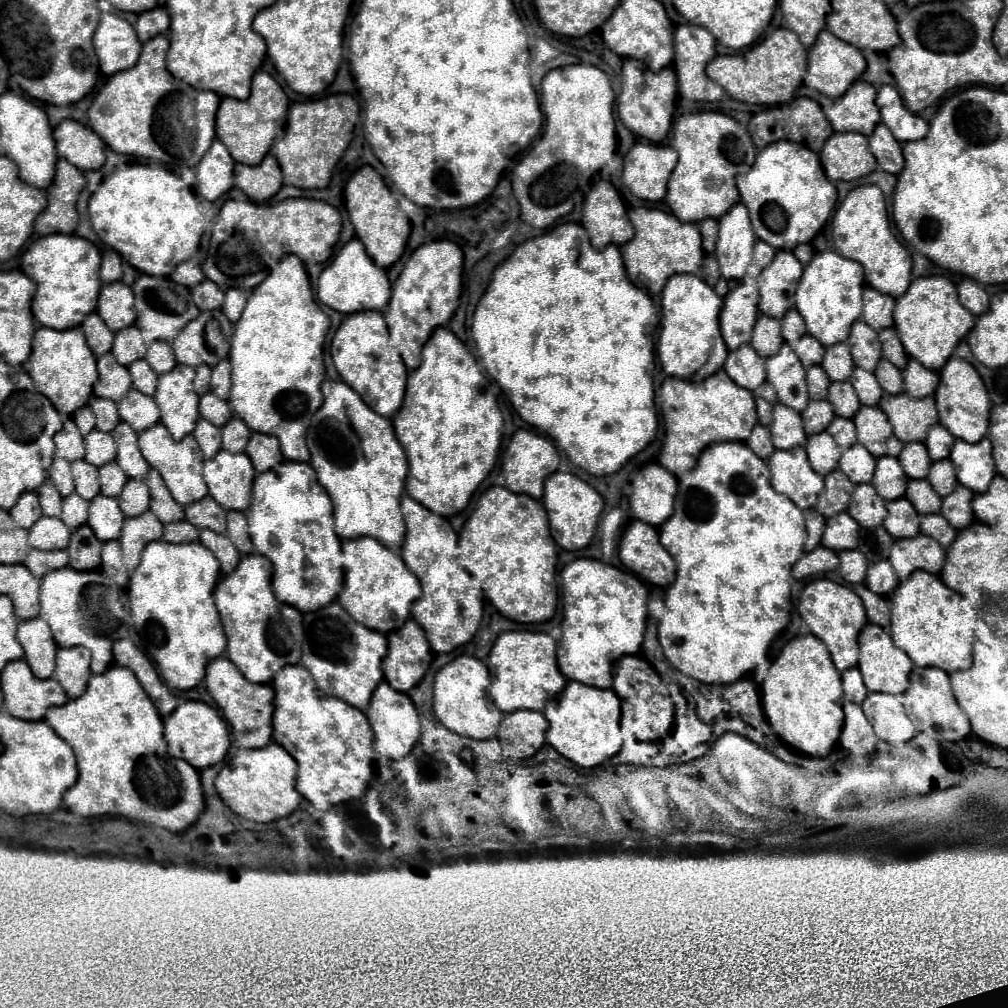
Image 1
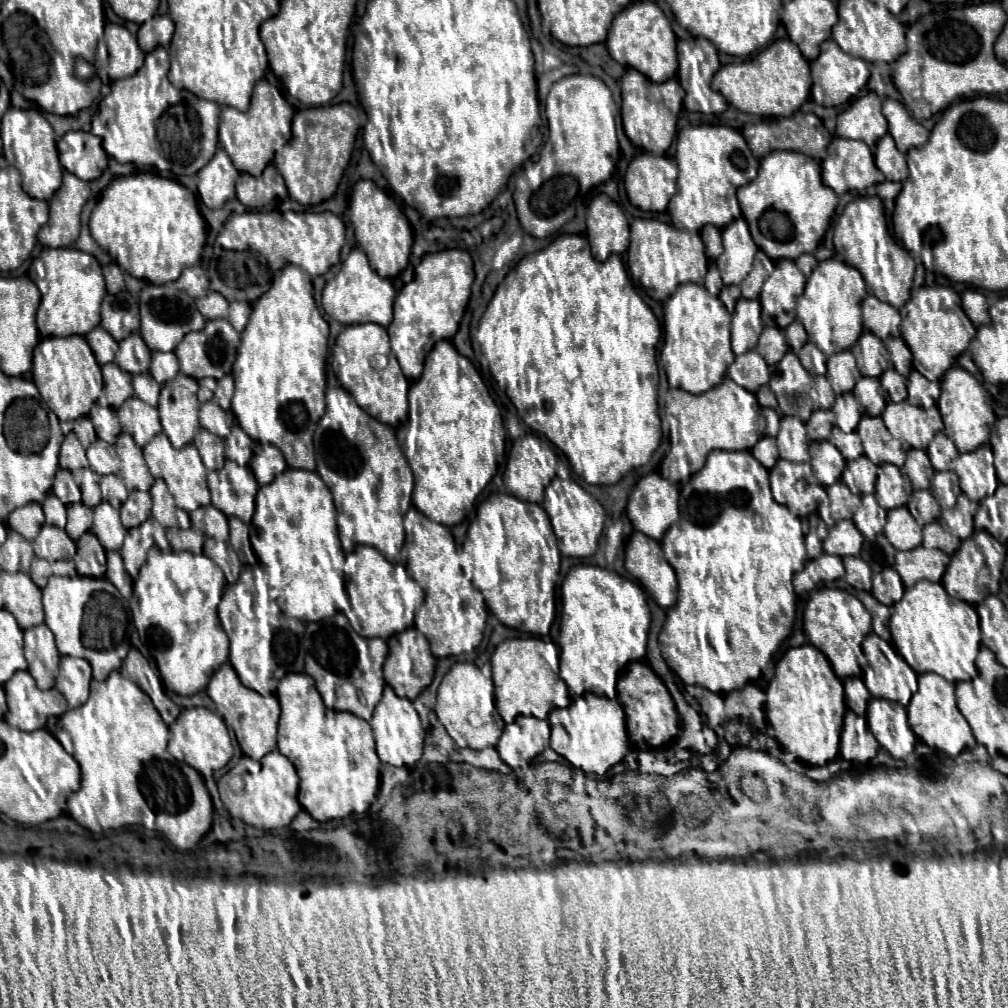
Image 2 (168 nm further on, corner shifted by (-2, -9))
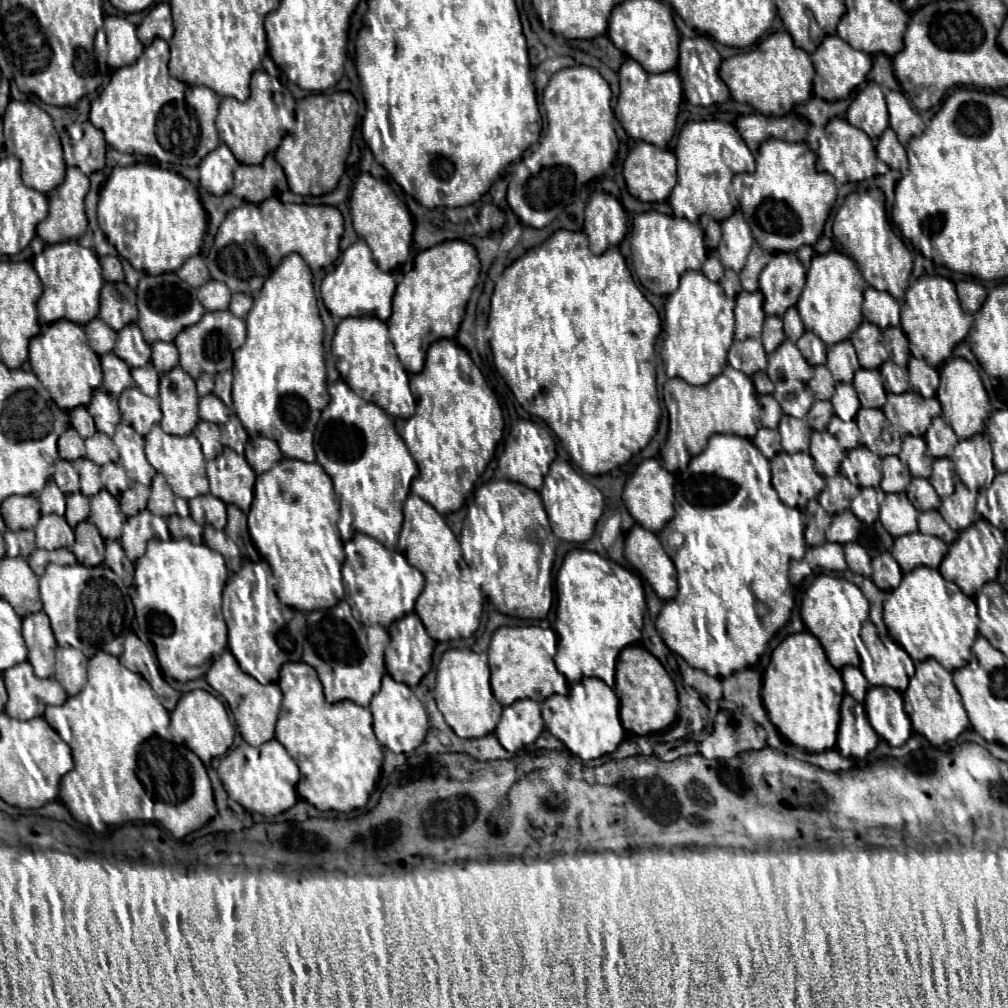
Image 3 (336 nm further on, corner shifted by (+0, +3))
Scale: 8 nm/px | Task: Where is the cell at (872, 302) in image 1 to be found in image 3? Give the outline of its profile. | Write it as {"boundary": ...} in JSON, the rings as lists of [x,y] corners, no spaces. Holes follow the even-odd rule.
{"boundary":[[[871,286],[863,292],[863,320],[885,330],[887,326],[899,326],[899,302],[889,292],[875,290]]]}

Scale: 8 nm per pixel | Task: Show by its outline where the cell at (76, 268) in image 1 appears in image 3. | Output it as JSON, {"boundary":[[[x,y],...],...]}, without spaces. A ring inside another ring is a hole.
{"boundary":[[[75,240],[47,244],[43,252],[35,257],[33,265],[43,286],[42,296],[37,302],[38,320],[41,325],[49,325],[57,320],[69,320],[83,326],[97,316],[103,276],[99,258],[91,248],[85,248]]]}

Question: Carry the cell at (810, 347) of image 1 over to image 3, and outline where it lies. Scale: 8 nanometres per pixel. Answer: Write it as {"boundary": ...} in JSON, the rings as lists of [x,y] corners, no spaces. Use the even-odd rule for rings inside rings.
{"boundary":[[[805,332],[799,340],[797,340],[797,348],[799,352],[805,356],[805,360],[811,366],[819,366],[825,364],[825,344],[819,340],[819,336],[815,336],[813,332]]]}

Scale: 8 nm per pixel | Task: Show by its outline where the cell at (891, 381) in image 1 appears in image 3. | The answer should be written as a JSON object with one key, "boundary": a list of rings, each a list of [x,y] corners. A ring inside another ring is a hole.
{"boundary":[[[887,360],[879,370],[881,370],[881,376],[883,376],[885,382],[887,382],[889,392],[893,392],[893,394],[903,394],[903,392],[909,390],[907,372],[905,372],[901,366],[897,366],[893,360]]]}

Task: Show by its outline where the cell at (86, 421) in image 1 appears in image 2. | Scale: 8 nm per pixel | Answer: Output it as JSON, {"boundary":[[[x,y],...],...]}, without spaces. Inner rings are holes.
{"boundary":[[[81,416],[81,418],[73,420],[73,432],[79,438],[79,442],[83,444],[83,448],[89,448],[97,440],[95,428],[93,428],[93,424],[91,424],[91,420],[87,416]]]}

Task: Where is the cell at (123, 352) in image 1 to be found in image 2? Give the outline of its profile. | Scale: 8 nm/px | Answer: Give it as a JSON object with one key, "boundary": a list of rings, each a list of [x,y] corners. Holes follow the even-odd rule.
{"boundary":[[[131,334],[119,342],[119,350],[115,354],[115,364],[129,374],[147,372],[151,362],[151,350],[143,342],[139,334]]]}

